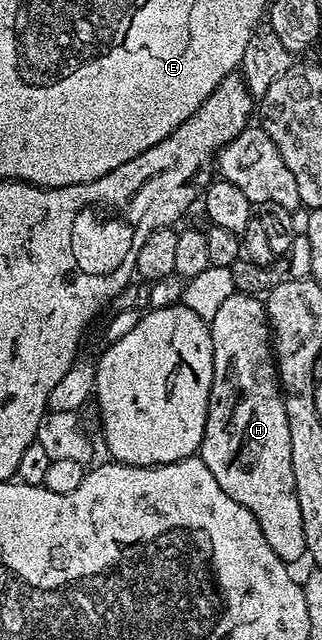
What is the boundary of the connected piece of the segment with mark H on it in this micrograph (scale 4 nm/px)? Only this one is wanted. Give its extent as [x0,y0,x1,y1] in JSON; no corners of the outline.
[200,291,306,563]

